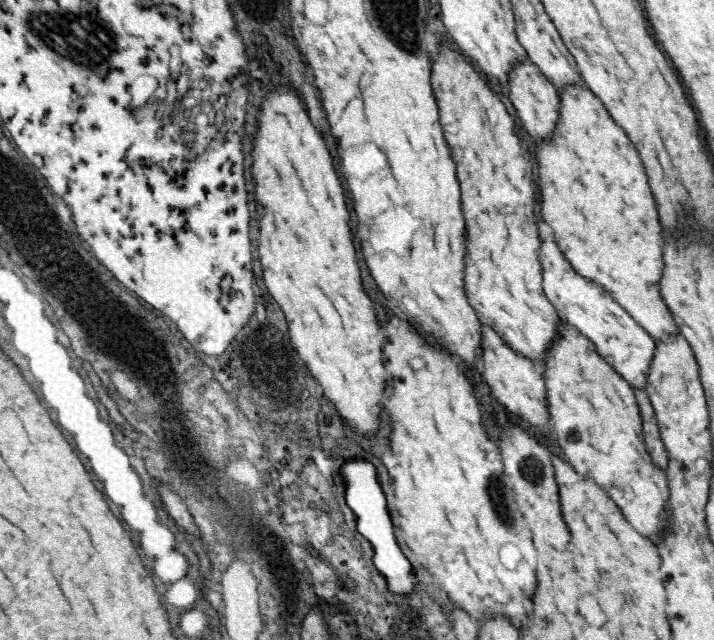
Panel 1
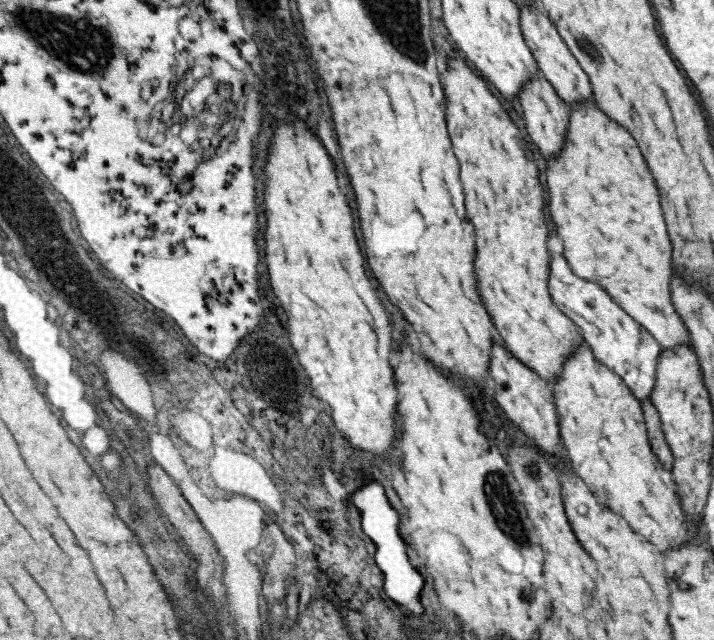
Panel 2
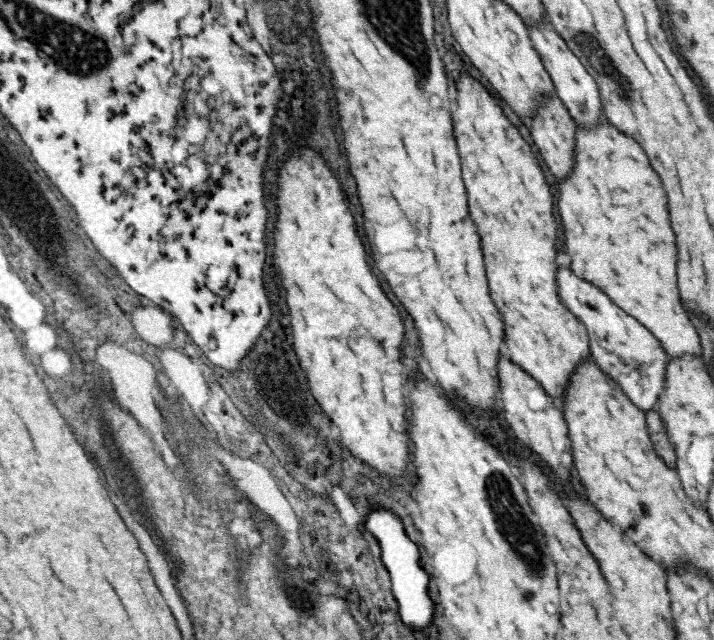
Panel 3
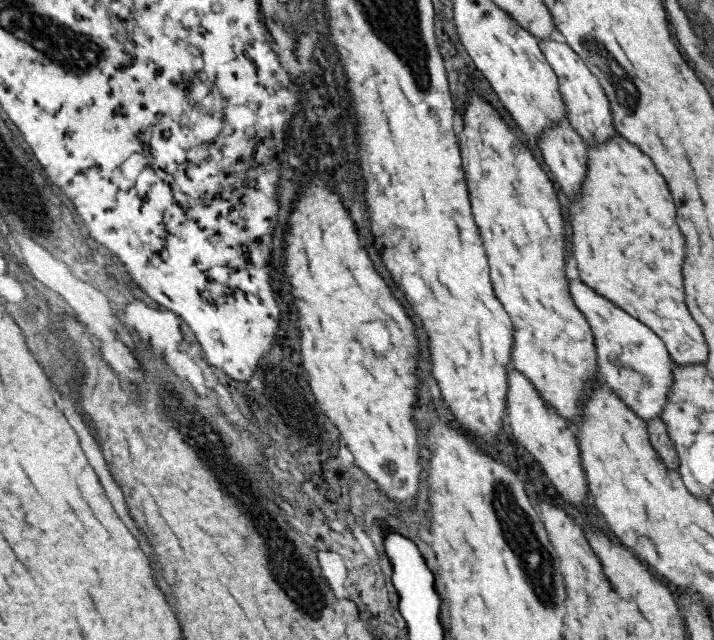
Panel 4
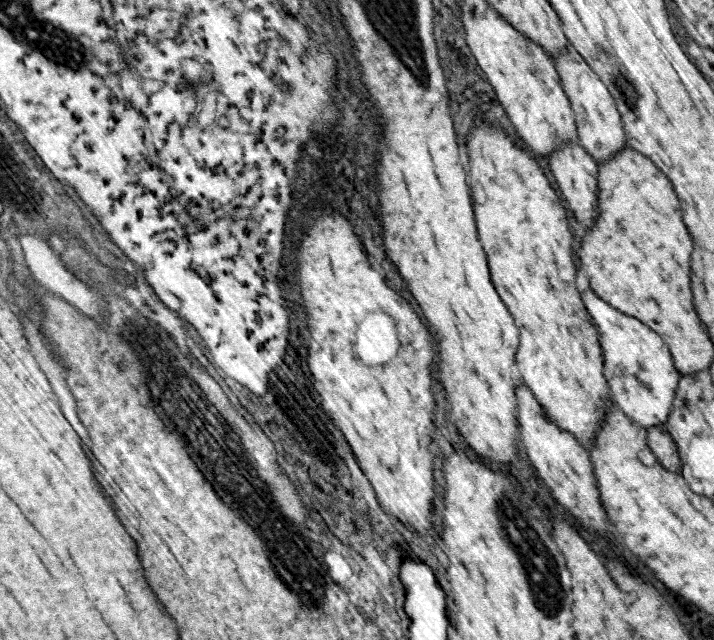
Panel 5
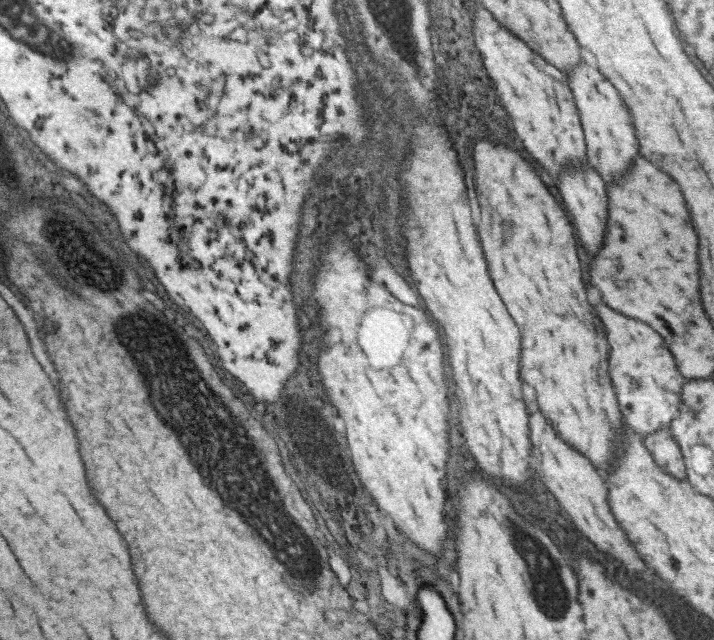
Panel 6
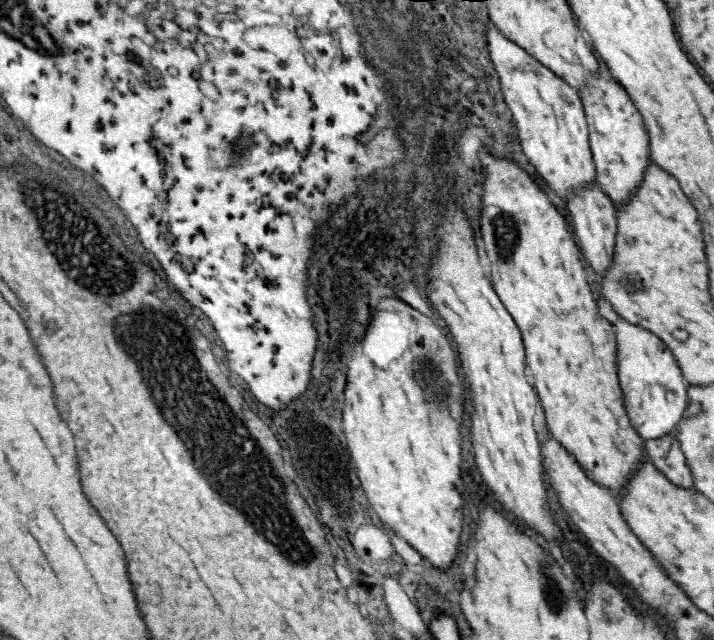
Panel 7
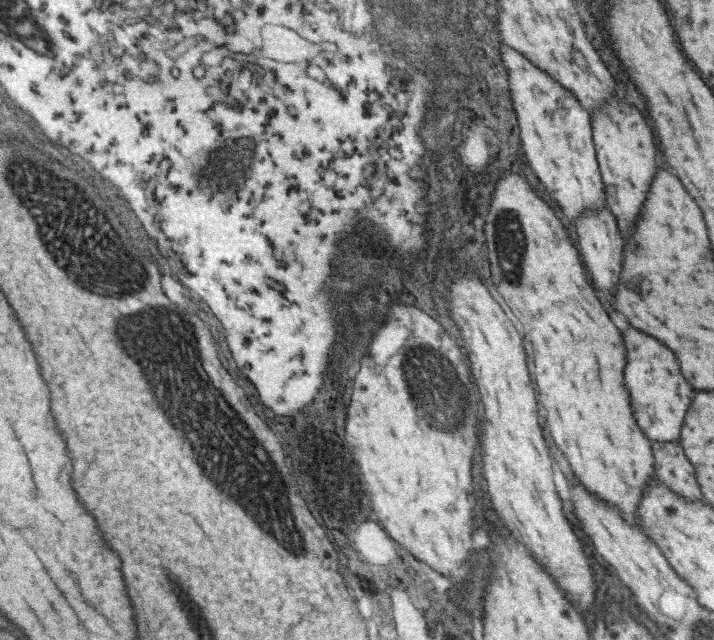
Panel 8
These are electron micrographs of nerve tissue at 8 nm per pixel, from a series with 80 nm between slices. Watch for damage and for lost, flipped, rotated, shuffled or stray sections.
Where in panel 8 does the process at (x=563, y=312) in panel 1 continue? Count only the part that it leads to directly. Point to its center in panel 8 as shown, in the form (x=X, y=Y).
(x=659, y=396)

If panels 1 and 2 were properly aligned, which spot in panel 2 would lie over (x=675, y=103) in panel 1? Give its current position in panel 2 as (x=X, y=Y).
(x=675, y=103)

